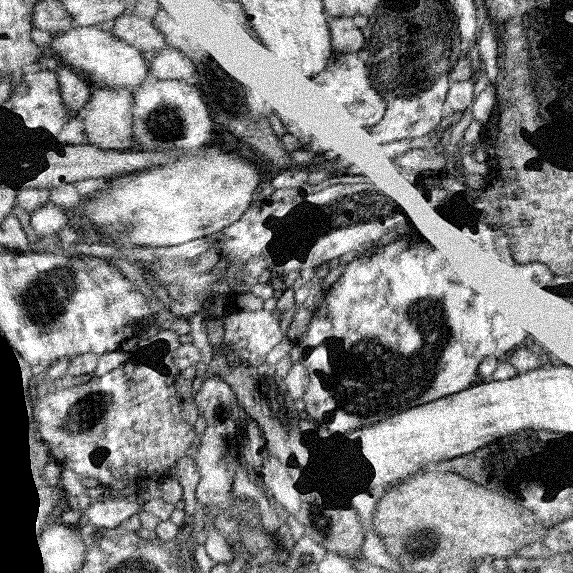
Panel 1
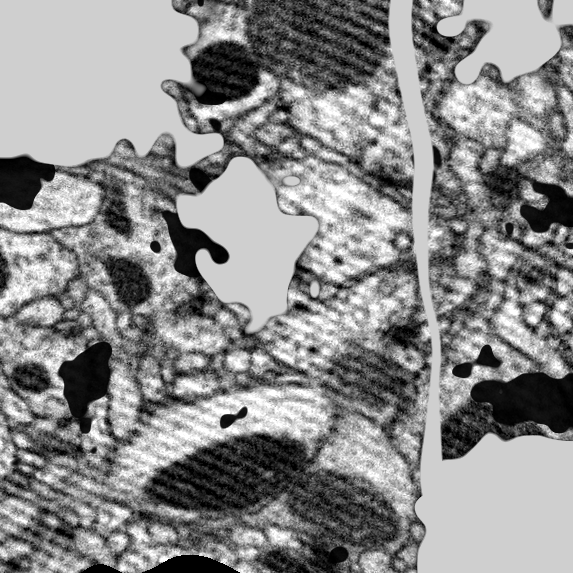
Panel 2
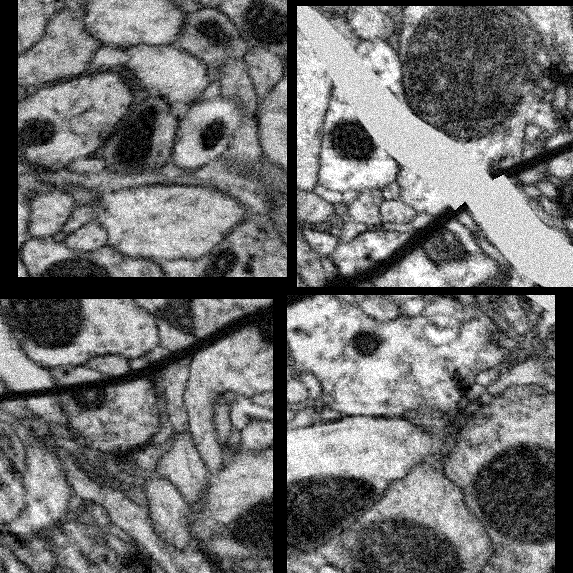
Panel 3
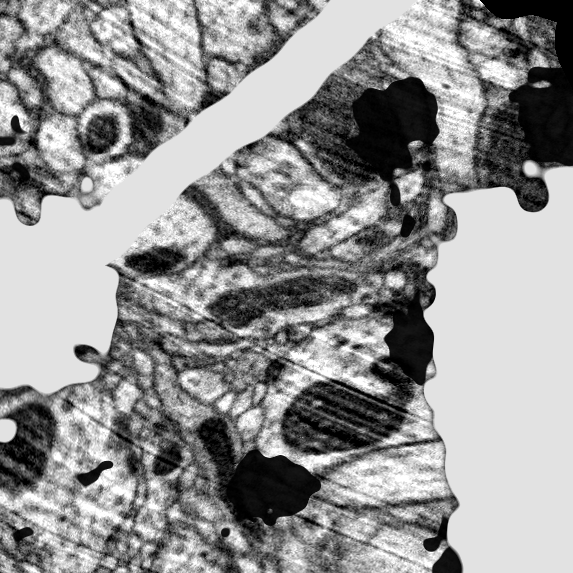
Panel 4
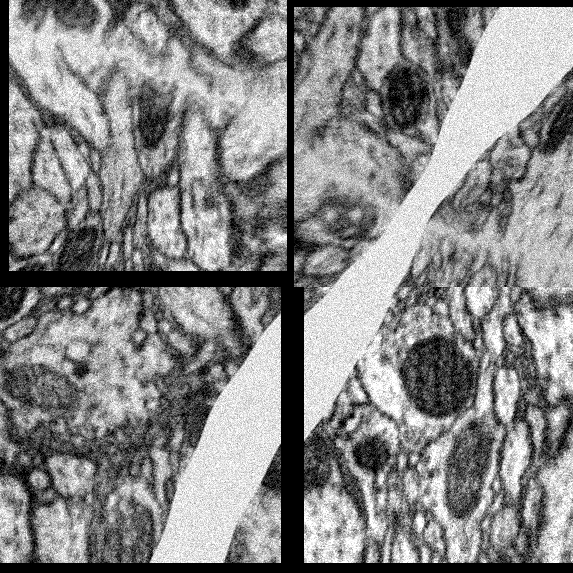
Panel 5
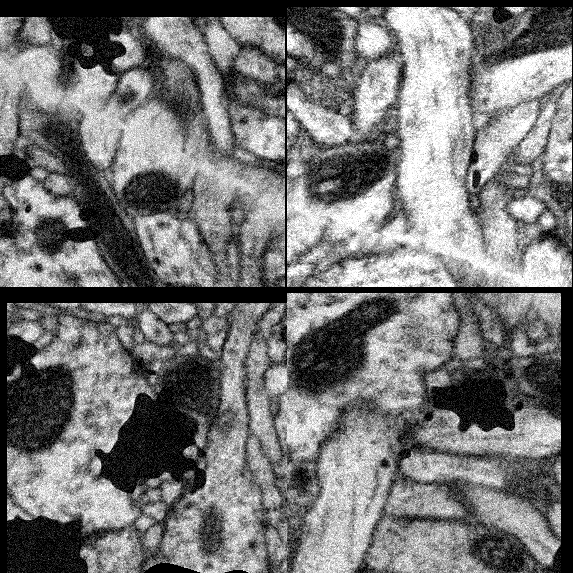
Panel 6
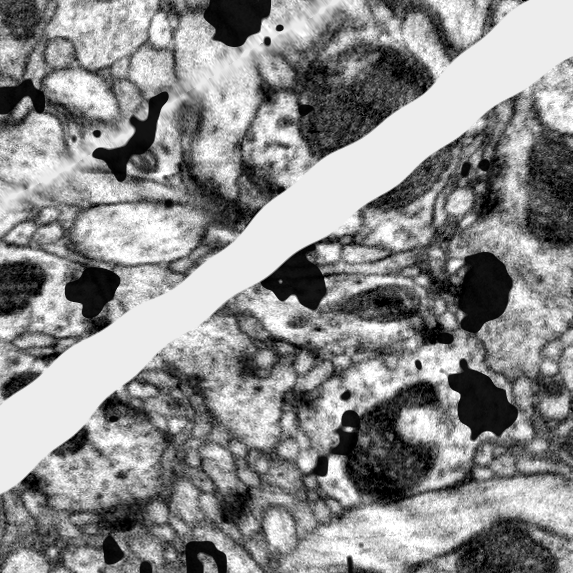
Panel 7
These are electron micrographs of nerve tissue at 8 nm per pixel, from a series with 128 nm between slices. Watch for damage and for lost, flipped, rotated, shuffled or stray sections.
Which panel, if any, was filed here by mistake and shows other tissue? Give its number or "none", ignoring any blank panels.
5

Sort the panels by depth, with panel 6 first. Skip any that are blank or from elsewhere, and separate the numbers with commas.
6, 4, 1, 7, 3, 2

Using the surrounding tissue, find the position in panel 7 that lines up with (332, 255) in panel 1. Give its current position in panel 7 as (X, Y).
(346, 341)

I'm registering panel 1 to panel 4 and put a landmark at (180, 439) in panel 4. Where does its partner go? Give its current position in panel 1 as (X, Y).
(233, 388)

